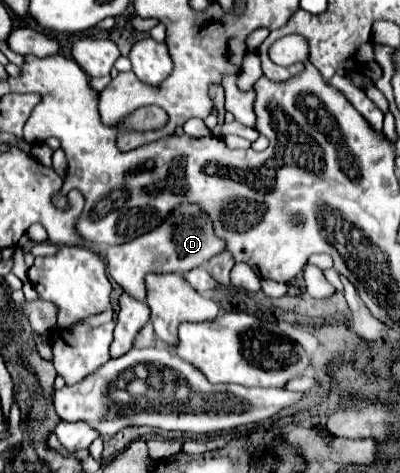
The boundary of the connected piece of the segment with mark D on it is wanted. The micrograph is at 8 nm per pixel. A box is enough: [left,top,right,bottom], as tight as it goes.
[105,204,225,300]

